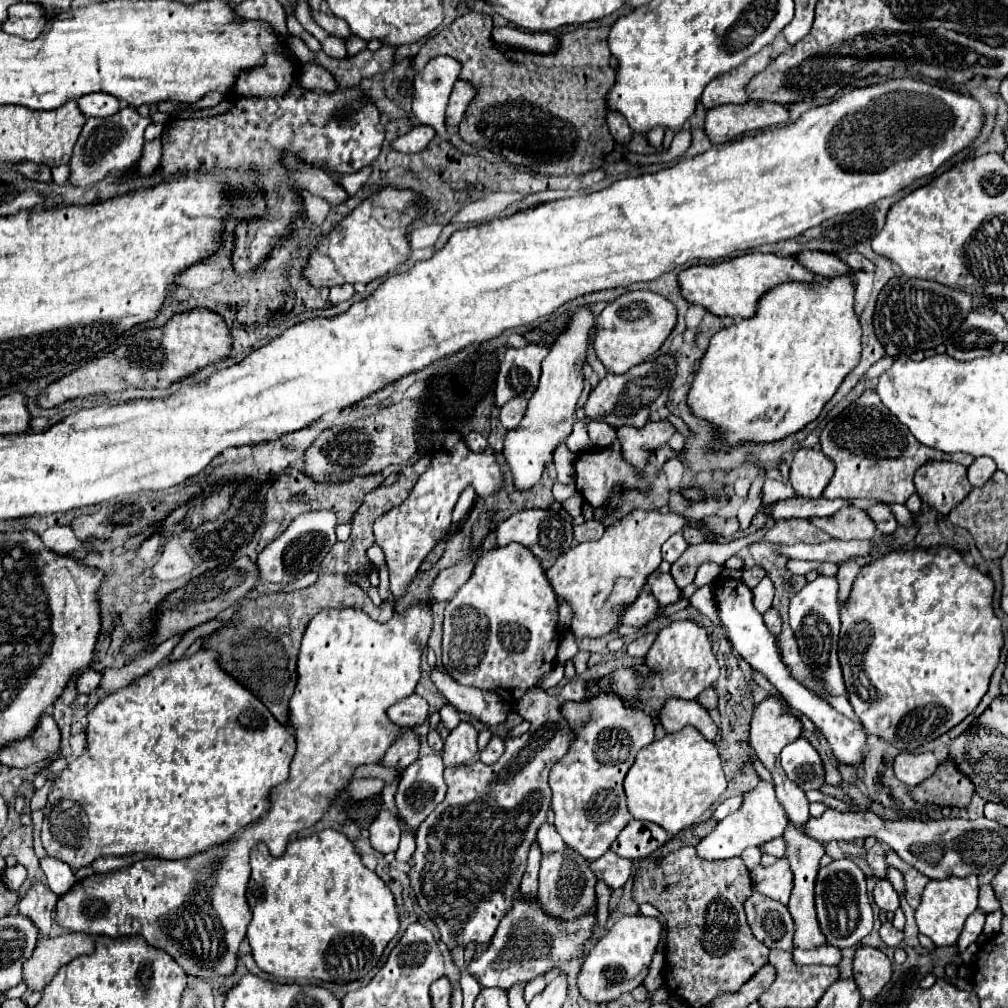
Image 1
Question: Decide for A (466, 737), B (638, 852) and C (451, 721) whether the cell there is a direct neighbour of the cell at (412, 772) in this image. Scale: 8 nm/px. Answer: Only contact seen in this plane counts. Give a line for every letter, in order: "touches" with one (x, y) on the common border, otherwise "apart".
A: touches (441, 759)
B: apart
C: apart

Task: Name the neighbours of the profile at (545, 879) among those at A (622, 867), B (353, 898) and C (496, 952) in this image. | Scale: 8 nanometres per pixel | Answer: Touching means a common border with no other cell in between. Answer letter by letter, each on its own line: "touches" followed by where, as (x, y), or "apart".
A: touches (593, 871)
B: apart
C: touches (558, 916)

